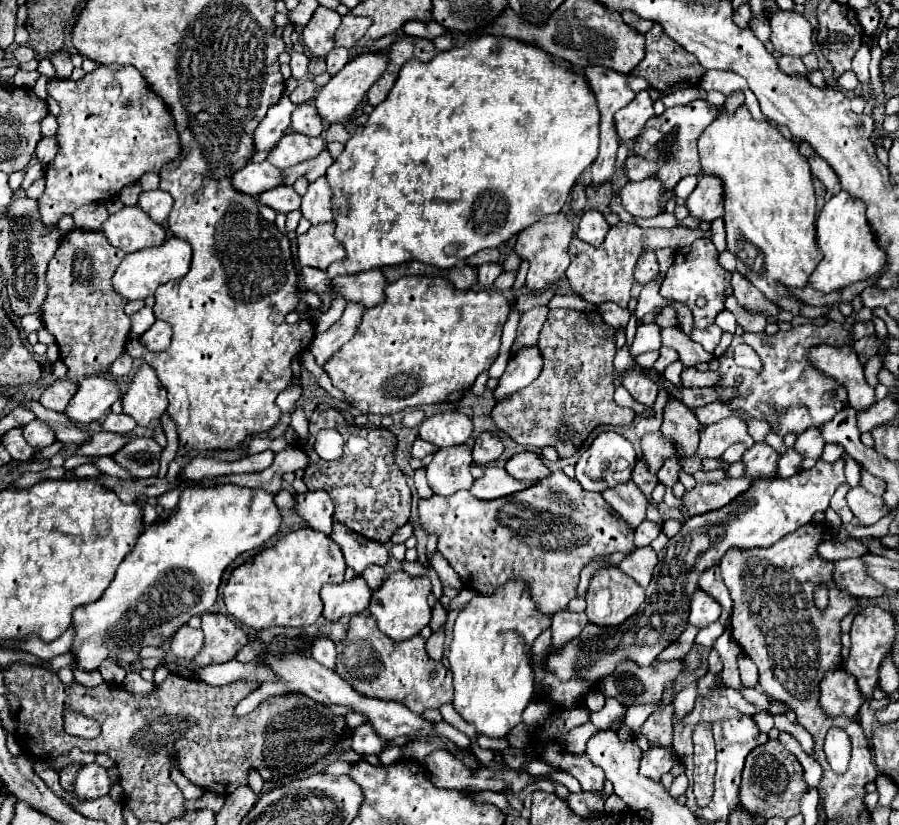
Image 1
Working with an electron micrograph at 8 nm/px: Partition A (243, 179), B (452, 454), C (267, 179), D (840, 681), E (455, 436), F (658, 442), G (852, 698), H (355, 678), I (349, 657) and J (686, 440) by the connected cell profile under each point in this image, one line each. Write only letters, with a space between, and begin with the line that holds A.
A C
B
D G
E
F
H I
J

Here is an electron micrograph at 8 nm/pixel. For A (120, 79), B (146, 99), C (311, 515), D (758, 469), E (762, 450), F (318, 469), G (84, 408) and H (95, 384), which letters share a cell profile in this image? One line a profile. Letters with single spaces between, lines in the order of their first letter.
A B
C
D E
F
G H

